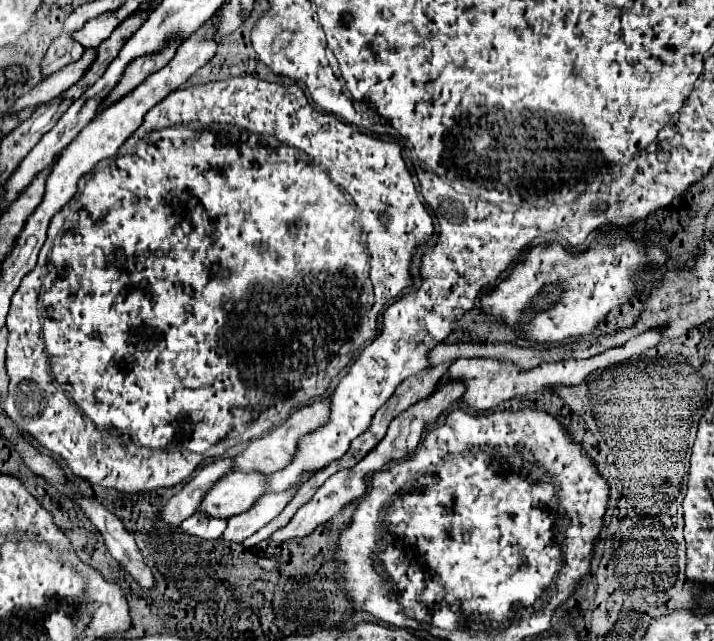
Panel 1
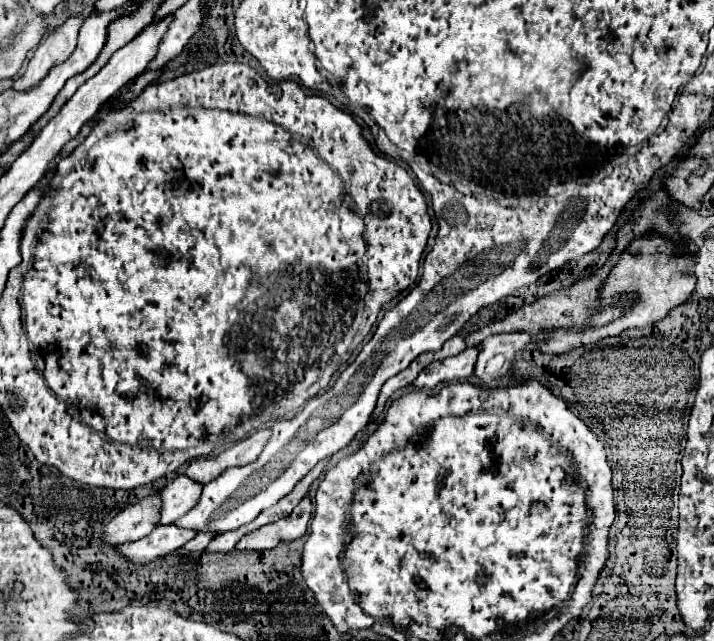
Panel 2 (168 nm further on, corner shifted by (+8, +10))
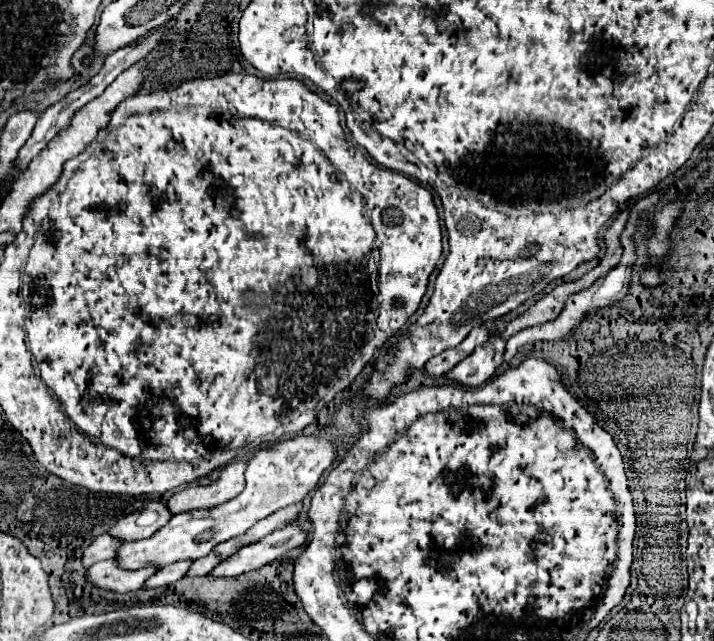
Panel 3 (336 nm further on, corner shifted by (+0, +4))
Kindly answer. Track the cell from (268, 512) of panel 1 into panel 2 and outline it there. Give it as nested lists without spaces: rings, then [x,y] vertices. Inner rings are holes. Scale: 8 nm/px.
[[[198,533],[192,541],[188,541],[184,547],[186,549],[190,549],[190,551],[200,551],[200,549],[206,549],[208,547],[208,543],[212,541],[212,539],[216,539],[220,533]]]

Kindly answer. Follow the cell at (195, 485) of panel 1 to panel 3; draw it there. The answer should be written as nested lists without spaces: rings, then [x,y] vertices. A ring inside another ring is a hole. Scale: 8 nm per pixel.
[[[100,535],[96,537],[84,551],[82,551],[82,565],[88,569],[92,563],[98,563],[98,561],[104,561],[104,559],[112,559],[116,555],[116,549],[120,547],[122,543],[112,539],[110,535]]]

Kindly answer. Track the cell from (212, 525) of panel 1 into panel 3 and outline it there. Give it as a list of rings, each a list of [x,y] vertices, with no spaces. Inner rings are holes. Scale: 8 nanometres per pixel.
[[[116,559],[100,561],[94,563],[86,571],[86,581],[98,589],[106,591],[116,591],[116,593],[130,593],[136,591],[144,585],[148,575],[152,575],[156,569],[154,567],[144,567],[138,571],[124,571],[118,567]]]

